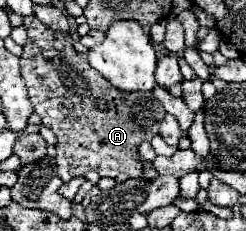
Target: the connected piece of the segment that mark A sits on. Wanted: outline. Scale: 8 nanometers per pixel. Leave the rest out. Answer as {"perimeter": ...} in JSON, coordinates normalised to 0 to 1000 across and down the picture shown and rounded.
{"perimeter":[[[110,69],[98,78],[98,121],[114,130],[114,173],[106,173],[106,190],[98,190],[98,234],[81,242],[81,286],[89,286],[89,338],[98,338],[98,355],[106,355],[106,381],[114,381],[114,416],[122,416],[122,442],[130,442],[130,459],[138,459],[138,485],[171,511],[171,545],[187,545],[187,554],[203,554],[220,580],[228,580],[228,597],[236,597],[236,632],[228,632],[228,649],[236,649],[236,667],[228,667],[228,719],[236,719],[236,762],[260,779],[260,788],[285,788],[293,771],[309,771],[309,762],[341,762],[350,745],[366,745],[366,736],[390,736],[407,762],[439,762],[439,771],[472,771],[480,753],[512,753],[520,771],[569,771],[577,762],[577,710],[569,710],[569,675],[561,675],[561,632],[569,632],[569,615],[585,615],[585,606],[618,606],[618,589],[634,589],[642,580],[642,554],[650,554],[650,528],[659,528],[659,511],[667,511],[667,494],[675,494],[675,476],[659,468],[659,450],[626,424],[626,407],[618,398],[488,398],[488,390],[472,390],[431,338],[415,338],[366,277],[358,277],[358,251],[350,251],[350,234],[317,234],[309,216],[301,216],[301,199],[293,199],[293,156],[285,156],[285,139],[211,139],[195,113],[179,113],[146,69]]]}

